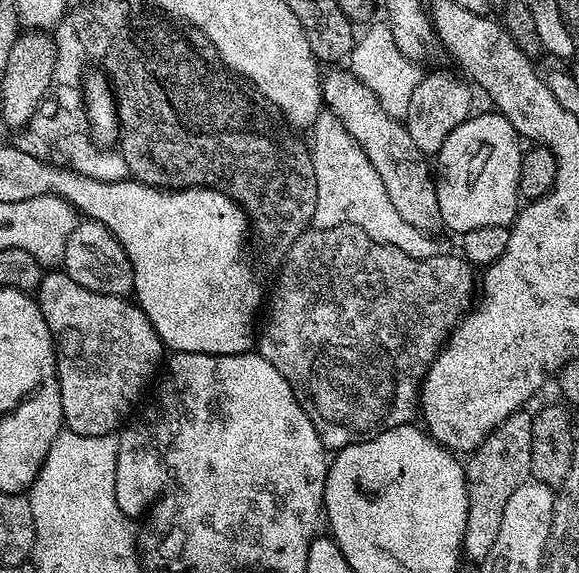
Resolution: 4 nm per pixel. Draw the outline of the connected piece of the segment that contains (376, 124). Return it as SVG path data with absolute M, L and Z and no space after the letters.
M331 70L328 72L331 72L328 74L328 72L324 75L324 78L322 79L322 101L324 102L324 105L333 113L333 116L336 117L338 121L344 126L344 128L347 130L349 134L355 140L357 141L357 144L360 146L360 148L364 151L365 154L367 154L368 161L371 162L371 166L374 166L375 172L379 174L379 178L383 181L383 186L386 187L387 191L387 198L390 199L391 203L393 203L395 210L398 211L399 215L402 217L402 219L406 219L408 223L411 224L411 226L415 226L417 229L421 231L428 231L428 232L435 232L435 229L440 229L442 227L442 215L439 212L439 200L438 200L438 194L437 194L437 186L436 181L433 177L433 172L429 163L425 162L427 160L426 155L421 152L416 146L415 142L411 139L411 134L409 134L404 126L404 123L402 121L398 121L394 119L393 116L387 114L385 110L381 106L379 106L379 100L375 96L374 92L371 90L368 90L367 86L363 86L361 82L356 78L356 76L351 73L350 71L344 70L345 72L337 72L341 70Z

